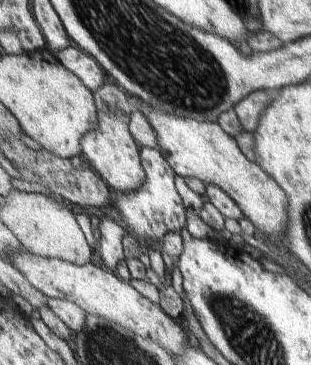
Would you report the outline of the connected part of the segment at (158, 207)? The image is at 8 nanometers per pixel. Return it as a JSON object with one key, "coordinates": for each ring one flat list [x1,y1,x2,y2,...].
{"coordinates":[[141,146,140,155,144,171,146,171,146,181,142,183,138,191,113,193,113,203,117,206,119,214,130,231,144,241,152,243,152,241,162,240,170,231,181,233,186,227,186,219,190,210,184,205,176,189,177,173,161,151,152,149,150,146]]}

